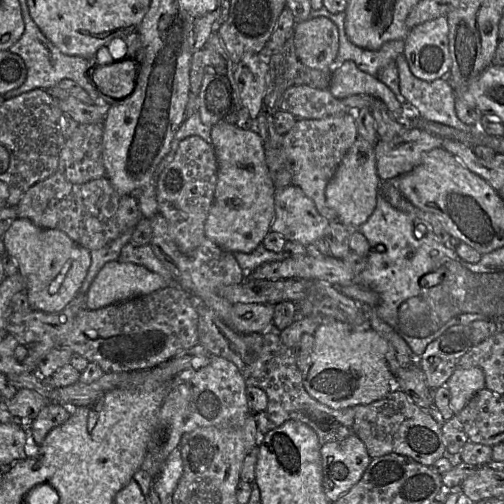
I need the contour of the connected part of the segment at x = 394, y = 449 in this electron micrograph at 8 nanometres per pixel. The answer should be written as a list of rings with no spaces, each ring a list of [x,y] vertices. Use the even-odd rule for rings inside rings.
[[[394,389],[380,400],[368,405],[357,405],[353,409],[354,433],[364,442],[372,459],[395,453],[431,467],[448,451],[443,441],[442,421],[433,412],[416,405],[402,390]]]

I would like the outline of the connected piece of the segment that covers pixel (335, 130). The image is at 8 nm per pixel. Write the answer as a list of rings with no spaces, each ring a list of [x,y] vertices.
[[[351,110],[347,113],[336,115],[336,116],[329,116],[322,119],[298,119],[296,124],[293,128],[284,134],[284,146],[286,148],[287,155],[290,158],[290,162],[293,168],[293,184],[300,187],[302,191],[314,202],[317,211],[320,215],[324,216],[329,221],[338,221],[336,212],[328,205],[325,190],[329,183],[329,181],[333,178],[339,164],[341,163],[343,157],[348,152],[348,150],[352,147],[356,139],[358,138],[358,129],[357,129],[357,121],[356,121],[356,112],[352,112]]]

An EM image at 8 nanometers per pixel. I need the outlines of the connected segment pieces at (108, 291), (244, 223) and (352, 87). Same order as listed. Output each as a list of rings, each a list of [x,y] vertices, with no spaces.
[[[115,260],[106,263],[94,278],[86,305],[97,310],[168,286],[162,276],[142,265]]]
[[[226,122],[212,127],[211,138],[217,158],[217,183],[205,235],[231,253],[250,253],[271,231],[275,216],[276,187],[266,163],[263,140],[255,129],[243,130]]]
[[[347,60],[339,67],[332,68],[329,90],[338,99],[356,94],[368,94],[378,98],[386,104],[397,121],[402,121],[415,114],[415,111],[408,109],[405,102],[399,100],[387,85],[375,76],[361,71],[352,60]]]

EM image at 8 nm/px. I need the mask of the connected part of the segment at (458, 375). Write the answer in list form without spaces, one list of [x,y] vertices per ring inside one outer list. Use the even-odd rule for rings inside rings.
[[[456,367],[446,385],[451,392],[451,408],[457,415],[477,391],[485,388],[485,375],[479,367]]]

